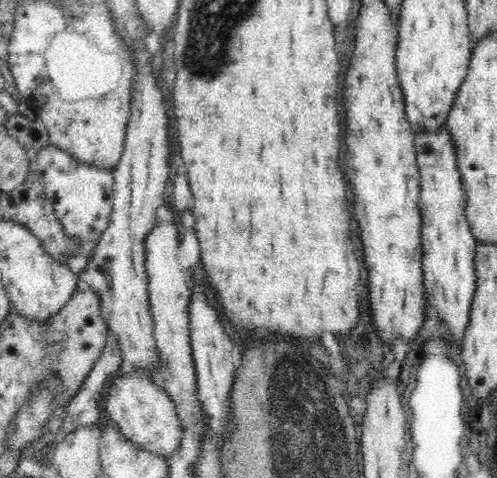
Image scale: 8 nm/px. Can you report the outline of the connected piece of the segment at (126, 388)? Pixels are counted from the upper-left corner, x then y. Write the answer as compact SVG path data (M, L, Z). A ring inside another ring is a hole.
M137 373L128 378L120 374L112 382L104 410L118 425L120 433L135 447L170 460L182 443L184 430L176 405L166 389L158 381L142 378Z

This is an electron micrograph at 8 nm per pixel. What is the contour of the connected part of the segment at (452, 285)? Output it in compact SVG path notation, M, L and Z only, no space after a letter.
M447 125L435 131L418 131L414 144L420 173L421 261L425 292L428 302L438 311L446 327L463 344L476 294L474 257L477 242L466 219L466 191L456 163L456 147Z

